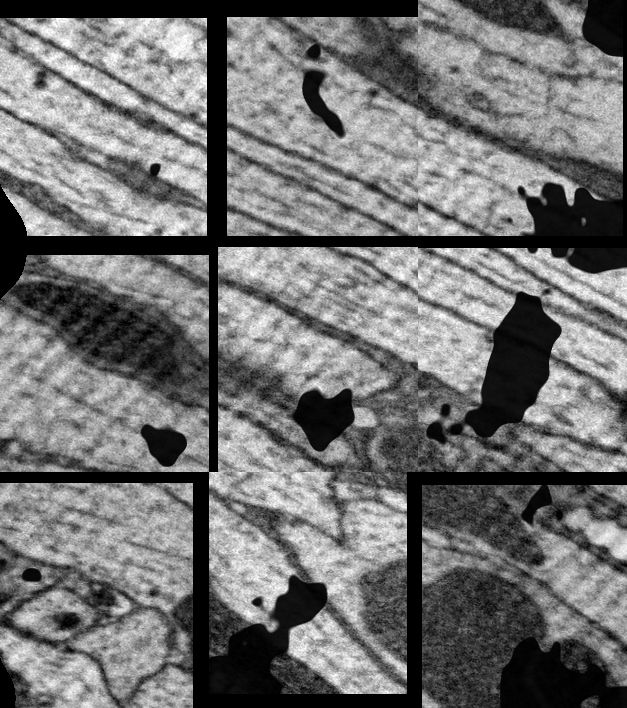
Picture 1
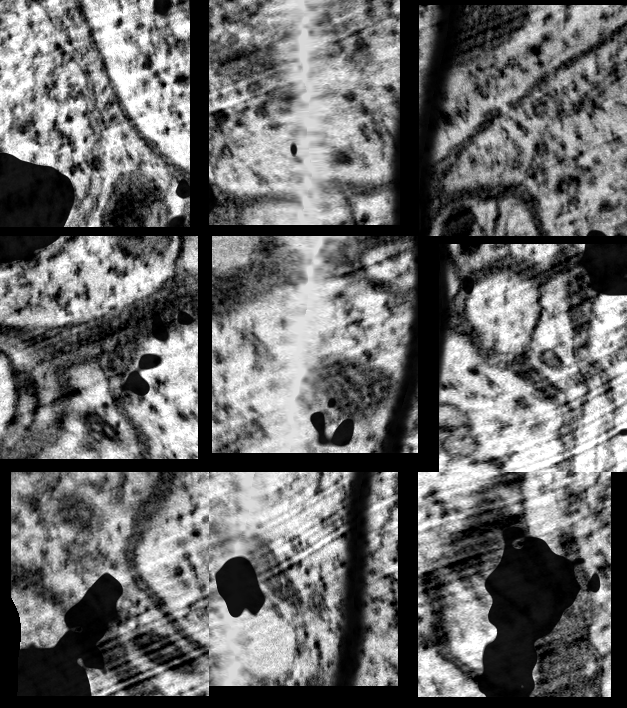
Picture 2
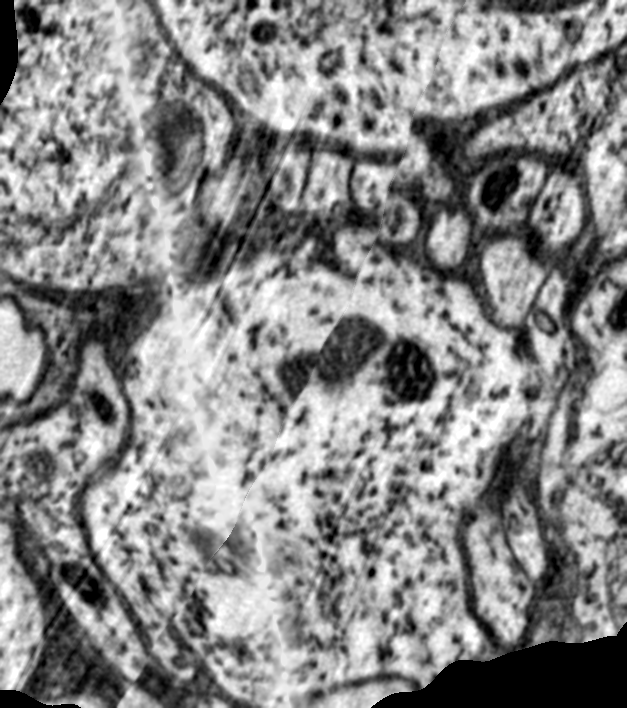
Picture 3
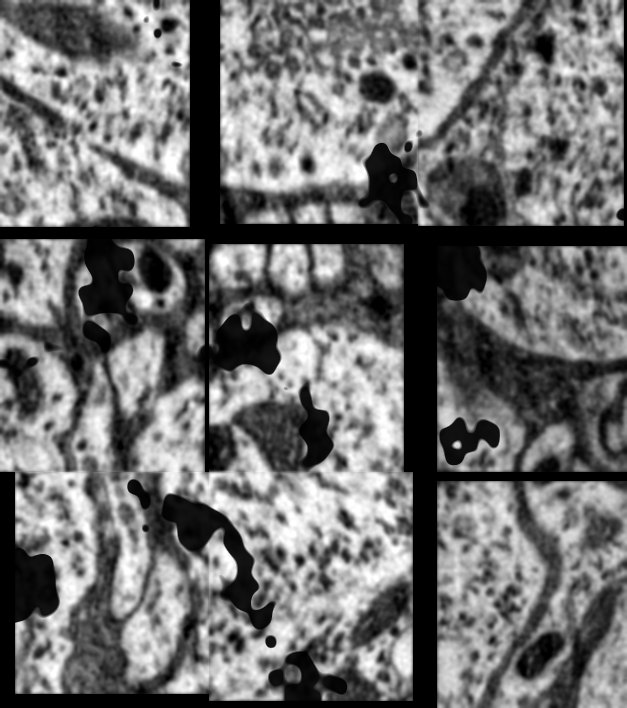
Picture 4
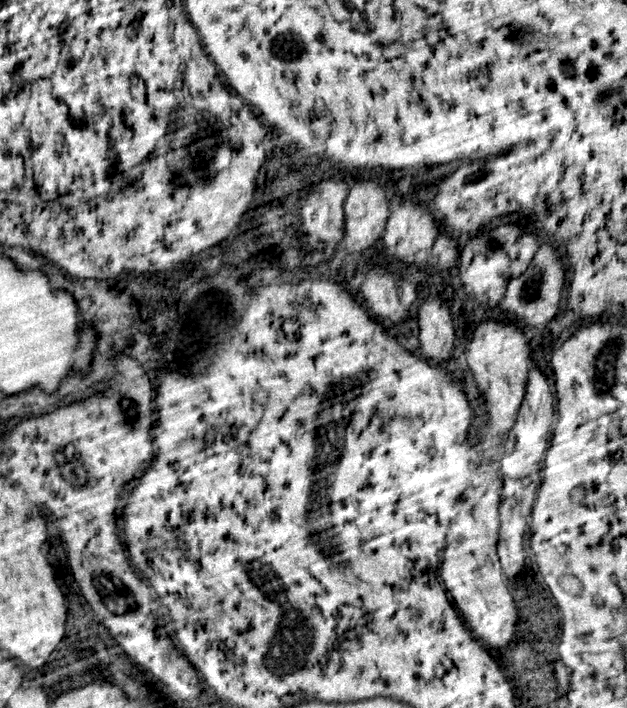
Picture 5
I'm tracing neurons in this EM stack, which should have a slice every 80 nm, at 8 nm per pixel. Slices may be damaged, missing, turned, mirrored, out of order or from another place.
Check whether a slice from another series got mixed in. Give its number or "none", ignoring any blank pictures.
1

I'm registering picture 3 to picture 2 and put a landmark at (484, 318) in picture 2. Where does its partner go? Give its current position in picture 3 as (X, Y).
(493, 269)

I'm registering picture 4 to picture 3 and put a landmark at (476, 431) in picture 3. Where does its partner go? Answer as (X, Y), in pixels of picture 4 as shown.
(181, 487)

